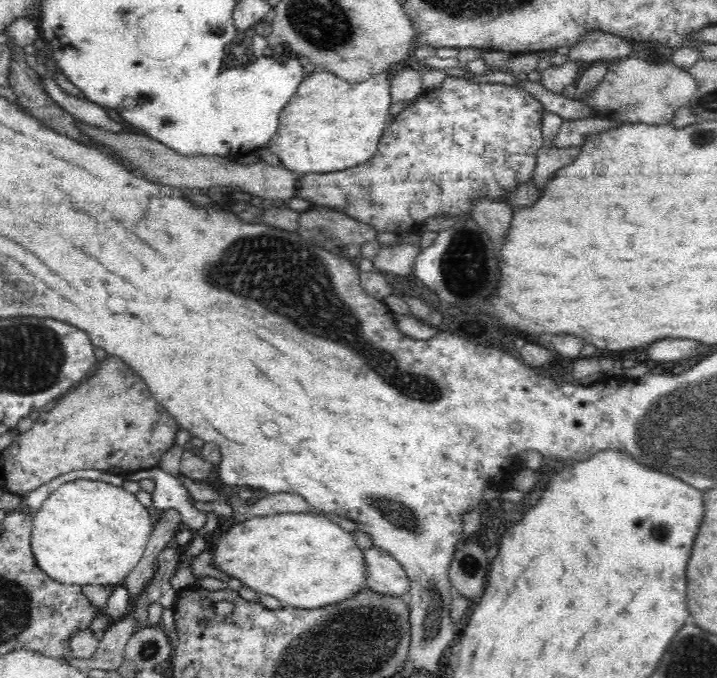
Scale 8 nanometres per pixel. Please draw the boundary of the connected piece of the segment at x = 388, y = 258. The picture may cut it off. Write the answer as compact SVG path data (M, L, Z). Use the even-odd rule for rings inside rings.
M402 242L396 246L384 245L380 252L371 258L371 261L375 270L406 276L412 272L416 257L420 254L421 249L421 247Z

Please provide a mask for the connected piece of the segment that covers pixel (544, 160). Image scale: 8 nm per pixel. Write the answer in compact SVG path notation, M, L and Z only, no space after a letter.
M543 146L538 151L538 164L536 164L536 170L534 170L534 182L540 188L544 188L560 168L576 162L576 158L580 156L580 146L574 146L574 148L556 146L546 148Z

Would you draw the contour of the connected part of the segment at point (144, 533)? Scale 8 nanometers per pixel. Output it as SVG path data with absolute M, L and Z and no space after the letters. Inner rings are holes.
M100 480L69 481L61 484L49 496L42 507L33 514L33 532L30 538L38 567L48 577L63 584L122 584L140 562L153 532L152 518L147 508L122 486L114 486Z

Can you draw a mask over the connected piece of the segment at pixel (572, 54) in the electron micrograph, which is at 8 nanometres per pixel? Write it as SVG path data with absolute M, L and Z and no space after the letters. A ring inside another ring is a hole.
M593 31L585 35L585 38L577 42L574 47L570 47L568 58L580 65L594 65L595 63L614 60L614 58L633 55L635 54L631 41L603 31Z

